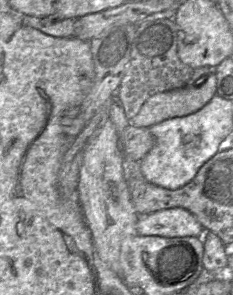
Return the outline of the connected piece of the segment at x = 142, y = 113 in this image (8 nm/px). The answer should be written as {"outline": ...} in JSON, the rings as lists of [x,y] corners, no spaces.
{"outline":[[[214,70],[200,85],[187,86],[151,96],[142,106],[130,124],[150,128],[165,120],[184,117],[202,109],[216,94]]]}

